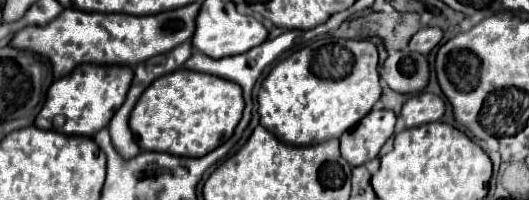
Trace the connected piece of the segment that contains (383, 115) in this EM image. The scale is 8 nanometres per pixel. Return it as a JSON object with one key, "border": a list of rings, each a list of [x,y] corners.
{"border":[[[372,110],[352,130],[340,136],[340,152],[350,166],[360,166],[378,156],[384,142],[394,134],[396,114],[392,110]]]}

